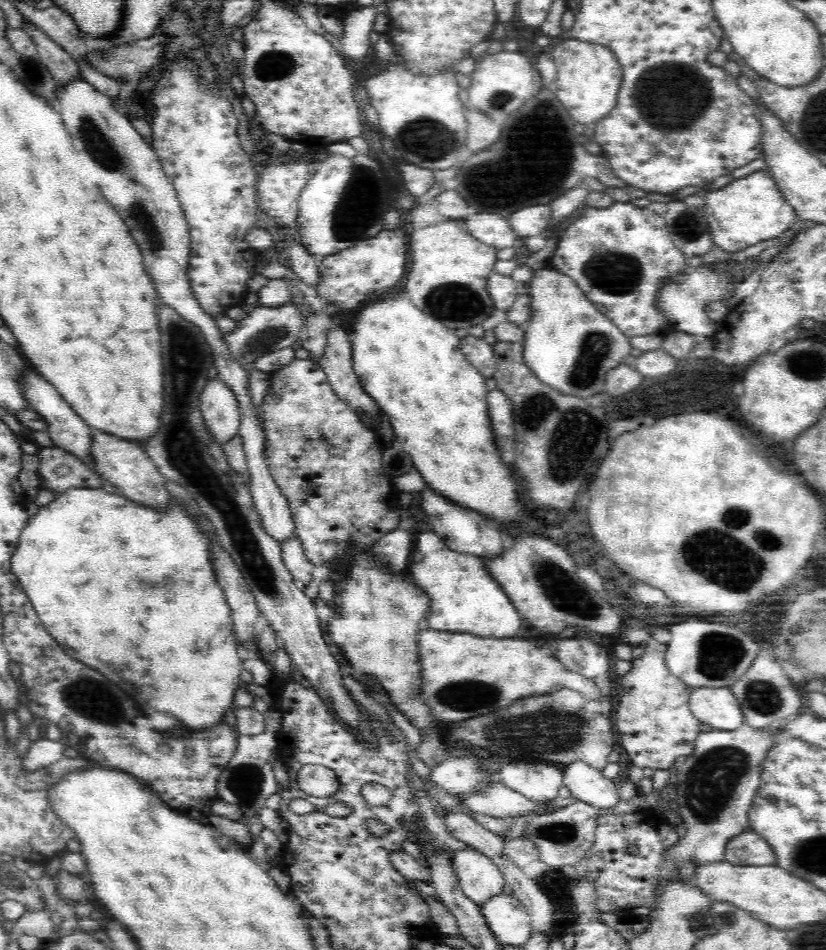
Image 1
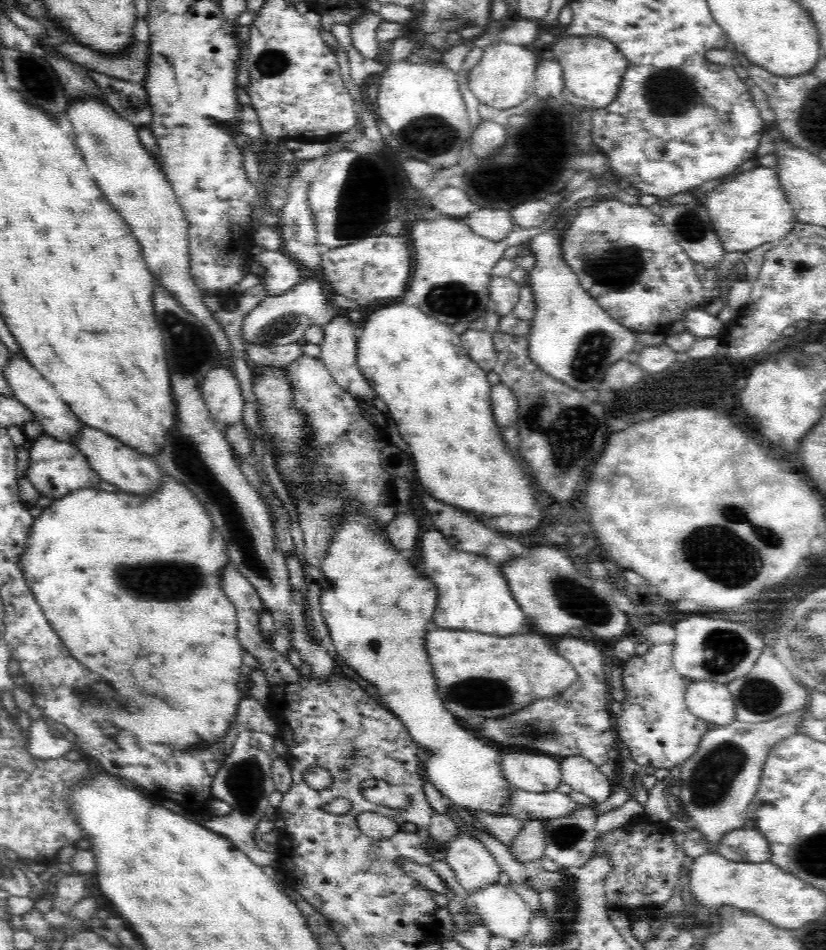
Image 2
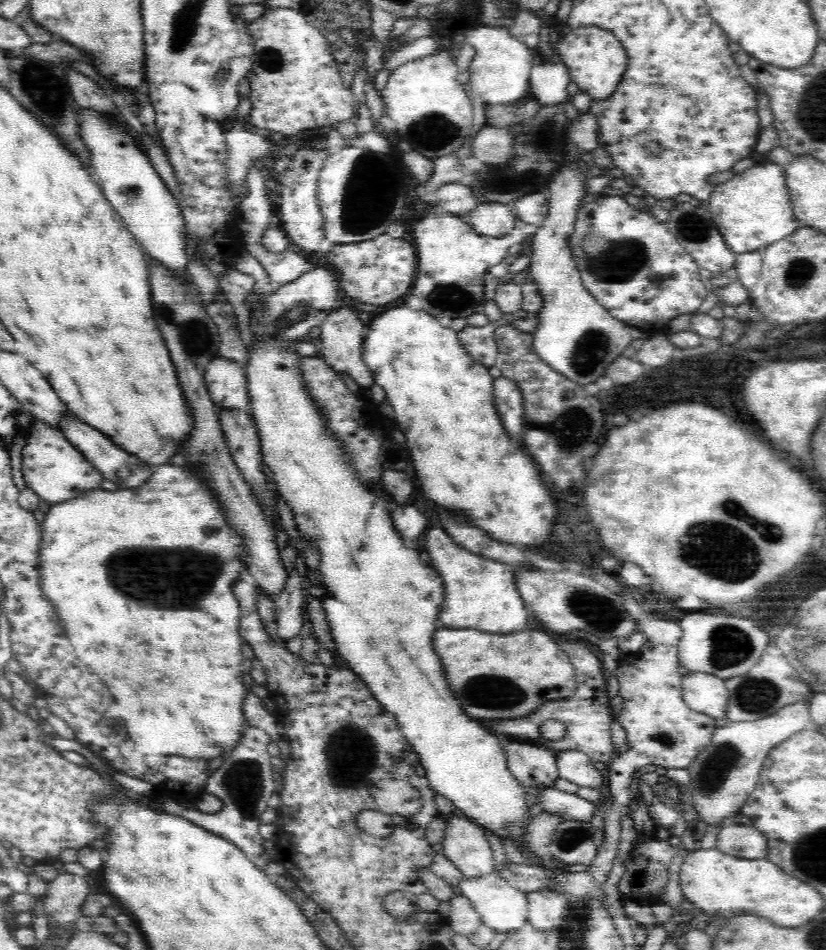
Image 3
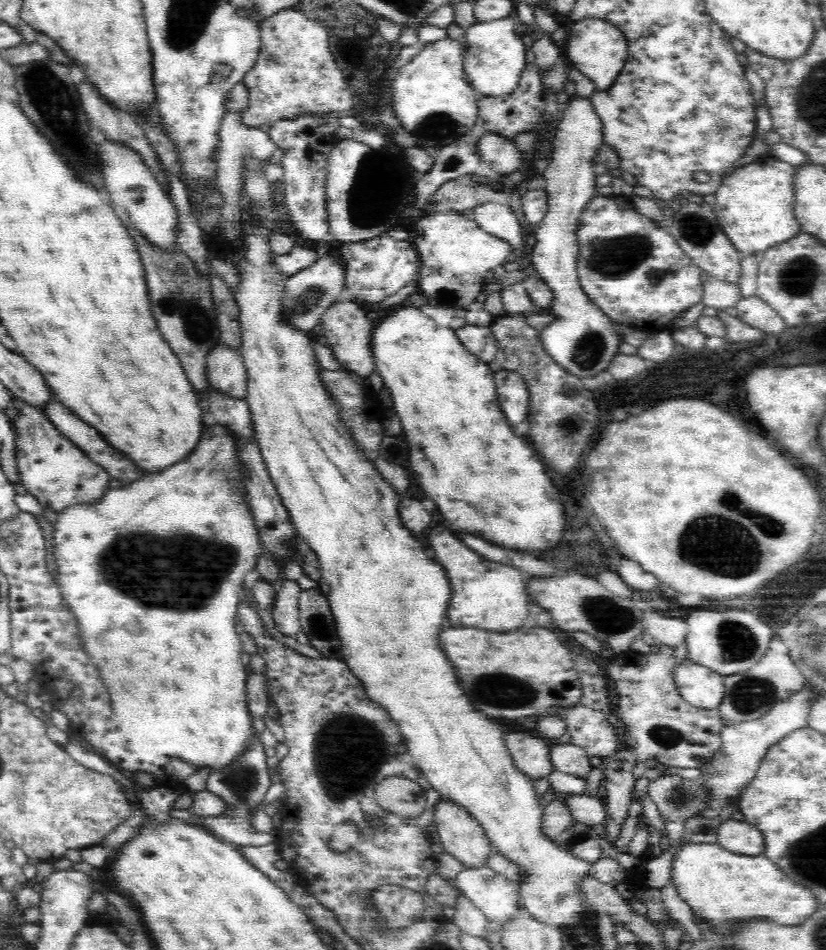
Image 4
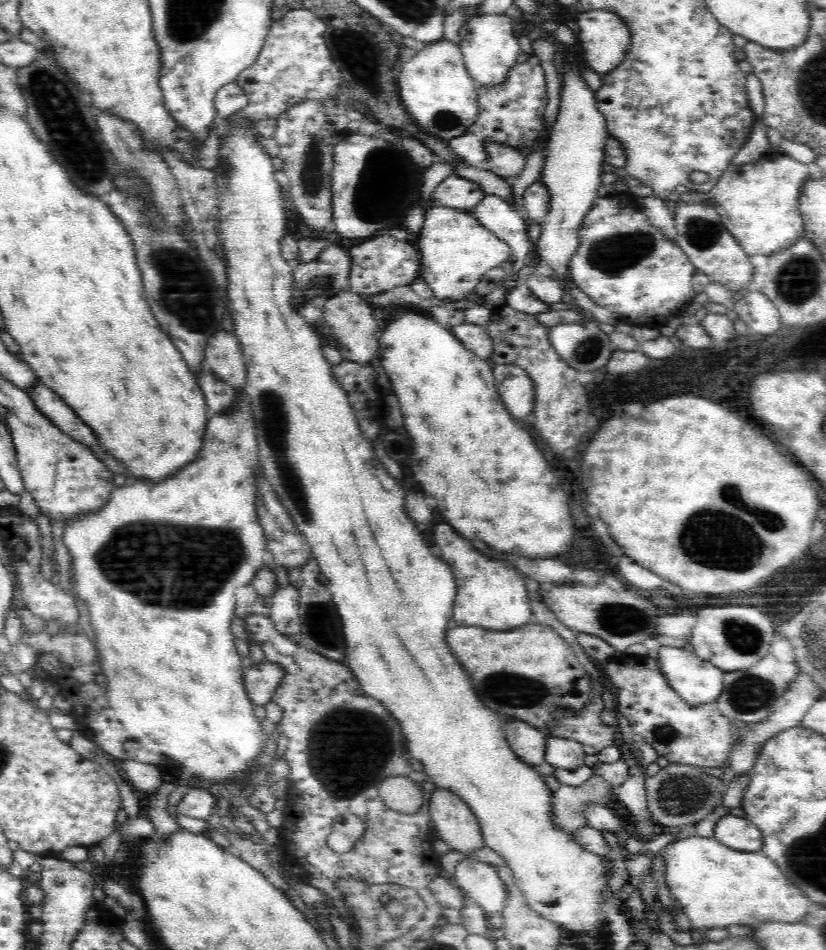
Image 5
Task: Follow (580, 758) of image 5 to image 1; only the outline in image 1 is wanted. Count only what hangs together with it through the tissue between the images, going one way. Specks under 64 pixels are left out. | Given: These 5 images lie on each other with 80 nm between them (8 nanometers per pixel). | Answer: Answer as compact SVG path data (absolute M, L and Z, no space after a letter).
M574 760L563 768L563 783L572 790L571 794L586 804L596 808L610 808L620 802L619 783L602 775L602 771L586 764L584 760Z

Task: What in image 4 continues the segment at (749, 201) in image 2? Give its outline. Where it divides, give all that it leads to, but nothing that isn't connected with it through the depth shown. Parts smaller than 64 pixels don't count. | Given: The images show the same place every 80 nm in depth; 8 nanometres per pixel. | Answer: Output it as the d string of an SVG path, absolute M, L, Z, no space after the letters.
M780 160L748 163L736 168L713 192L709 201L717 224L740 252L754 255L802 233L793 209L793 178L798 167Z

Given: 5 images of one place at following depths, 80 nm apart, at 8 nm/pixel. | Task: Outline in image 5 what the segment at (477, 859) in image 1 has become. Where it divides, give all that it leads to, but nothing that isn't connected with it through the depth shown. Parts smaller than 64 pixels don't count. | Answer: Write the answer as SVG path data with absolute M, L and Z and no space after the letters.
M436 785L431 792L429 809L440 840L446 842L452 851L472 858L478 850L486 847L478 819L468 803L452 789Z

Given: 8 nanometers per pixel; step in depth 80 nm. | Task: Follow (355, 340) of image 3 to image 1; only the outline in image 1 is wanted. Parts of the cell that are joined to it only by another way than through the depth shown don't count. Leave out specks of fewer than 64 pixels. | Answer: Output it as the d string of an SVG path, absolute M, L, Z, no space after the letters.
M338 328L327 334L326 348L323 349L319 364L325 370L330 385L338 388L338 392L342 392L350 404L358 404L358 408L370 408L374 416L379 416L379 406L363 388L361 378L354 373L353 336L354 333L346 328Z

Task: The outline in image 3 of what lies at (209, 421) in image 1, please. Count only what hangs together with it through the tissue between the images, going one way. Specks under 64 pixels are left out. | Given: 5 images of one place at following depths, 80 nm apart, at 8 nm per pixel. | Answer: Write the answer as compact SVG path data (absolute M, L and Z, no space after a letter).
M212 358L207 366L204 387L219 409L248 410L249 391L245 366L231 358Z

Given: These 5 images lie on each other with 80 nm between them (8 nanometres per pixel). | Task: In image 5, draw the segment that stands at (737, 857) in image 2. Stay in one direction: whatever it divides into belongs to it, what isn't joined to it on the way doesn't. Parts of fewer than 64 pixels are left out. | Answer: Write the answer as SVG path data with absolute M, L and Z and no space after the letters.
M727 813L717 819L714 834L716 841L722 842L730 849L757 852L763 848L760 829L747 817L738 817Z

